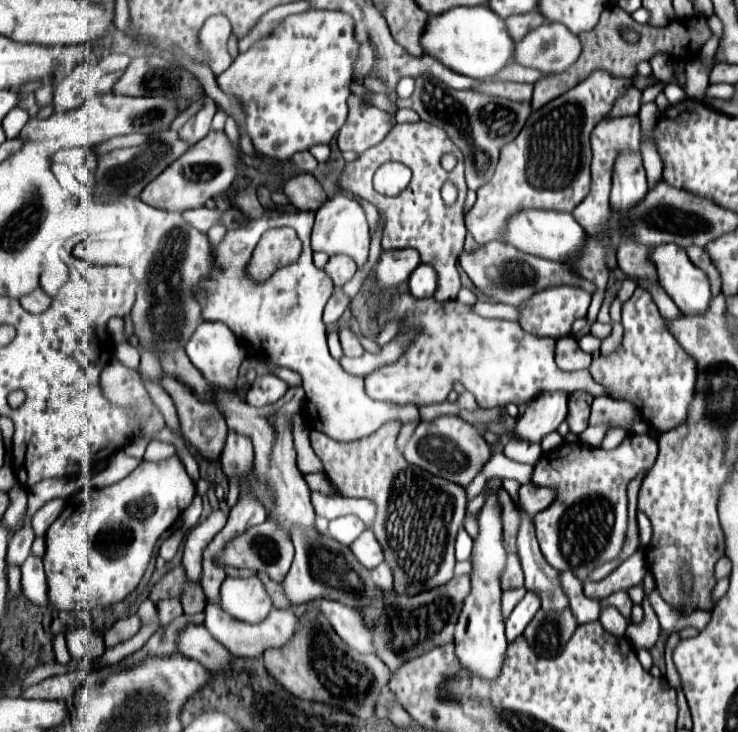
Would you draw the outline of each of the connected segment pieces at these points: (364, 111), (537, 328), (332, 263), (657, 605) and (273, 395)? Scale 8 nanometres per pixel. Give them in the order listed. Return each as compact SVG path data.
M350 96L348 106L350 114L338 134L338 146L342 152L352 150L362 154L386 138L392 128L392 118L376 106L364 106L364 102L356 96Z
M550 286L546 290L536 292L534 296L530 296L522 306L518 306L520 312L520 326L532 334L540 334L540 336L550 336L550 338L562 338L568 336L572 332L572 324L578 318L586 316L586 310L590 306L590 292L582 290L582 288L574 288L574 286Z
M330 256L330 260L324 266L324 272L330 276L330 280L334 282L334 286L342 286L346 284L354 272L356 272L356 262L348 256Z
M654 589L649 595L649 601L660 618L660 626L664 632L678 632L684 628L684 616L680 612L674 612L658 594L658 590Z
M256 376L254 384L246 392L250 406L268 406L278 402L286 394L286 382L278 376Z

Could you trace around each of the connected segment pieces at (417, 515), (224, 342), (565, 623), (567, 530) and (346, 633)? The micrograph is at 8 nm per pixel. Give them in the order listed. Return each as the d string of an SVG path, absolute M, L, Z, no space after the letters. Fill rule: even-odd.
M386 422L374 434L354 442L338 442L312 430L310 442L324 464L326 478L342 496L366 498L376 504L370 530L382 546L384 562L392 568L392 590L414 596L444 586L454 576L454 540L466 516L466 490L406 462L396 446L400 428L400 422Z
M202 322L186 342L186 354L208 382L220 382L222 388L236 391L238 370L242 360L246 358L246 350L242 348L240 340L232 334L232 330L228 330L228 326L224 326L222 322Z
M538 610L536 618L526 626L524 638L538 656L556 658L574 630L576 620L572 618L570 610L566 610L564 614L548 614L544 610Z
M628 434L626 440L614 448L614 450L602 450L592 448L582 442L564 442L562 446L554 448L552 452L546 452L536 462L531 477L533 484L538 486L550 486L558 492L552 506L542 510L534 516L536 536L544 538L544 556L550 566L558 570L568 570L570 564L602 564L608 562L620 552L620 546L624 542L624 530L626 530L626 486L632 478L636 478L638 472L648 470L658 454L658 444L648 434Z
M324 600L320 602L320 610L328 614L328 620L336 634L354 650L368 654L374 652L374 642L372 642L372 628L366 626L366 620L360 610L354 606L346 606L342 602L334 600Z

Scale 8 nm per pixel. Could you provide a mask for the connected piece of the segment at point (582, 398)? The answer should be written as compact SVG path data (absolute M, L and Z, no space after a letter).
M572 392L568 400L568 424L570 432L580 434L588 426L588 414L590 414L590 404L594 396L588 392Z

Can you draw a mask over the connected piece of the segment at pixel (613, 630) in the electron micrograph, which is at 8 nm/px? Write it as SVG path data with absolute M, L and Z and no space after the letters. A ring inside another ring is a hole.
M606 608L606 610L600 614L600 622L602 622L602 626L604 626L610 634L624 636L630 620L628 620L626 616L622 616L616 608Z

